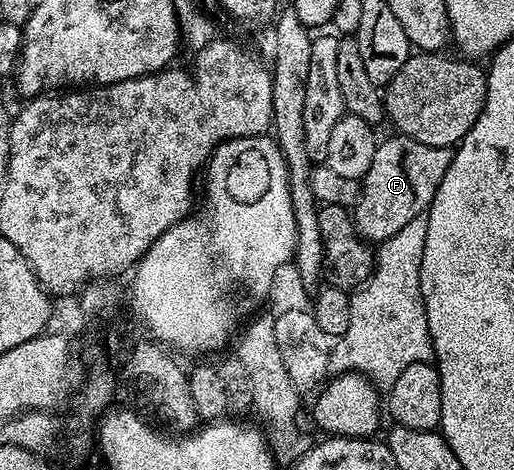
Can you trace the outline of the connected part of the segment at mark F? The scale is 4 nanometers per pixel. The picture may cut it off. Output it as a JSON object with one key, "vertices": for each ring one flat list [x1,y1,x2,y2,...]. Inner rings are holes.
{"vertices":[[394,136,378,144,375,159,371,159,371,167,360,182,361,196,351,213,358,234,369,243,391,239,397,231,403,231,411,219,422,216,435,199,435,191,439,191,447,167,451,167,452,148,431,147,413,138]]}

